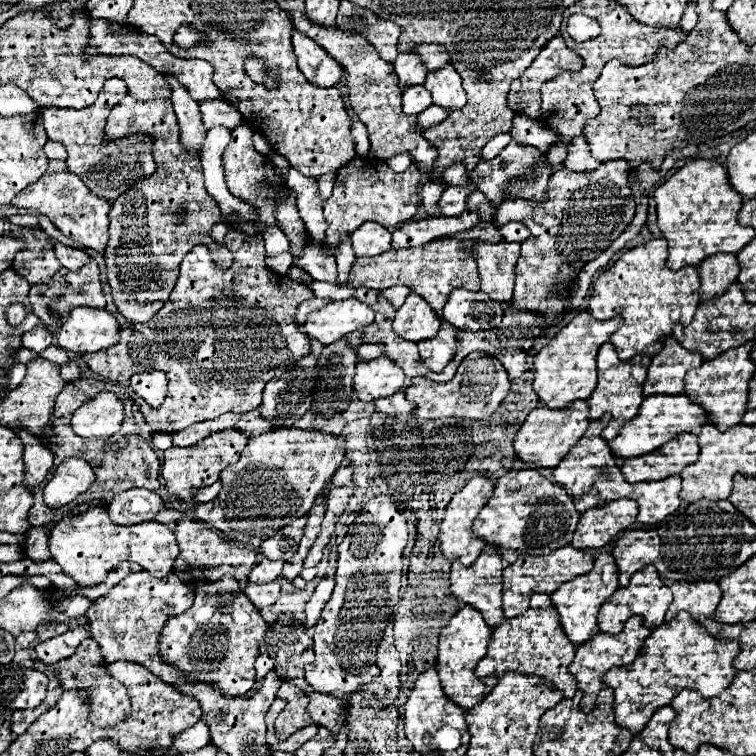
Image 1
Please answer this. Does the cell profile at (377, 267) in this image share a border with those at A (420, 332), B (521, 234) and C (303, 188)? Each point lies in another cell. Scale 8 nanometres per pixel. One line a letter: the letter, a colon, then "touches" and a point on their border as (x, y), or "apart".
A: touches (426, 302)
B: touches (500, 233)
C: apart

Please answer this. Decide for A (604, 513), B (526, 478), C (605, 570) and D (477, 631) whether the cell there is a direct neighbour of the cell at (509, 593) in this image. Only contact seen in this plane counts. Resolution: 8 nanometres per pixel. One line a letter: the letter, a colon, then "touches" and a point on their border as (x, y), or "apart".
A: touches (579, 547)
B: touches (546, 552)
C: touches (574, 578)
D: apart

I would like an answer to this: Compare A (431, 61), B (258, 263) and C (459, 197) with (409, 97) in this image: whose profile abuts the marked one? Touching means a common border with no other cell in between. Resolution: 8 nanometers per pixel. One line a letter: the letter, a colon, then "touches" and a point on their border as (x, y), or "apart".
A: apart
B: apart
C: apart

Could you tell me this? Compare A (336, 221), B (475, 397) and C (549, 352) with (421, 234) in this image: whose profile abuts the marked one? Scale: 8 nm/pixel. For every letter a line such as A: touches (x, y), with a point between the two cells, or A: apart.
A: touches (402, 223)
B: apart
C: apart

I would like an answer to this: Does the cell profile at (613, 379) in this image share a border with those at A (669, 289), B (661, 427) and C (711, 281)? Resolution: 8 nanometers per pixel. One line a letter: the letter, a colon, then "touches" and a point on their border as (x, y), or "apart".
A: touches (626, 359)
B: touches (628, 421)
C: apart

